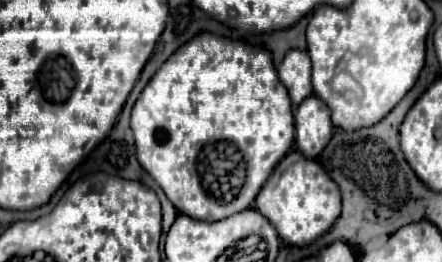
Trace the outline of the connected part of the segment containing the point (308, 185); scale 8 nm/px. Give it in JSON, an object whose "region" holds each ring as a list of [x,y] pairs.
{"region":[[[290,152],[280,160],[256,196],[254,204],[258,212],[278,230],[282,242],[290,246],[312,244],[316,238],[330,230],[342,212],[338,184],[324,172],[324,168],[320,168],[316,160],[308,160],[298,152]]]}

